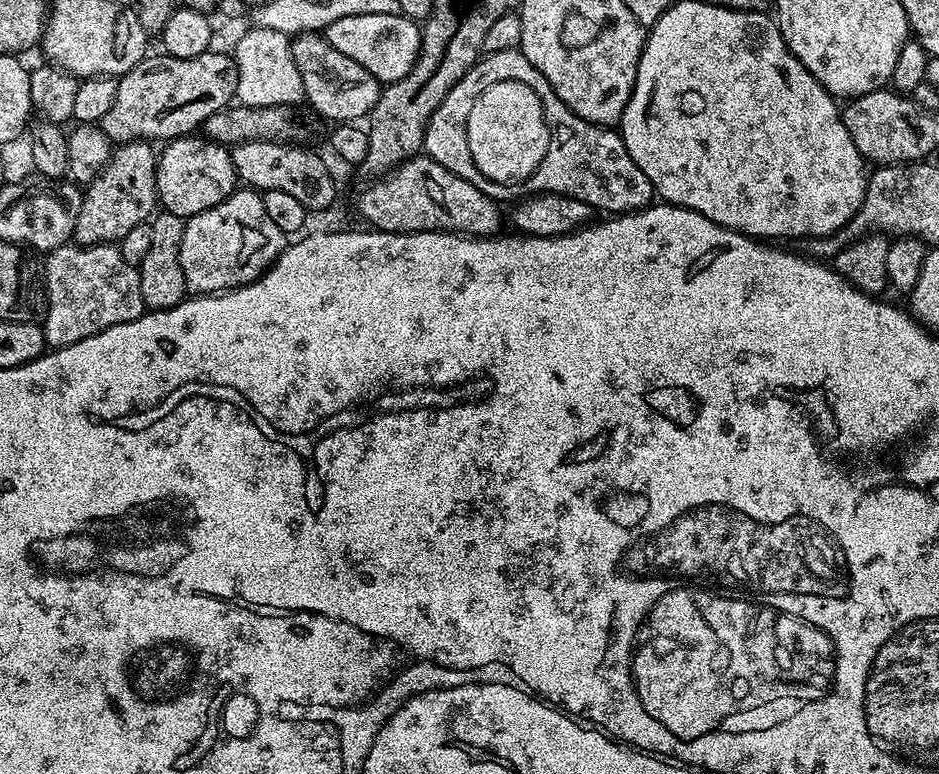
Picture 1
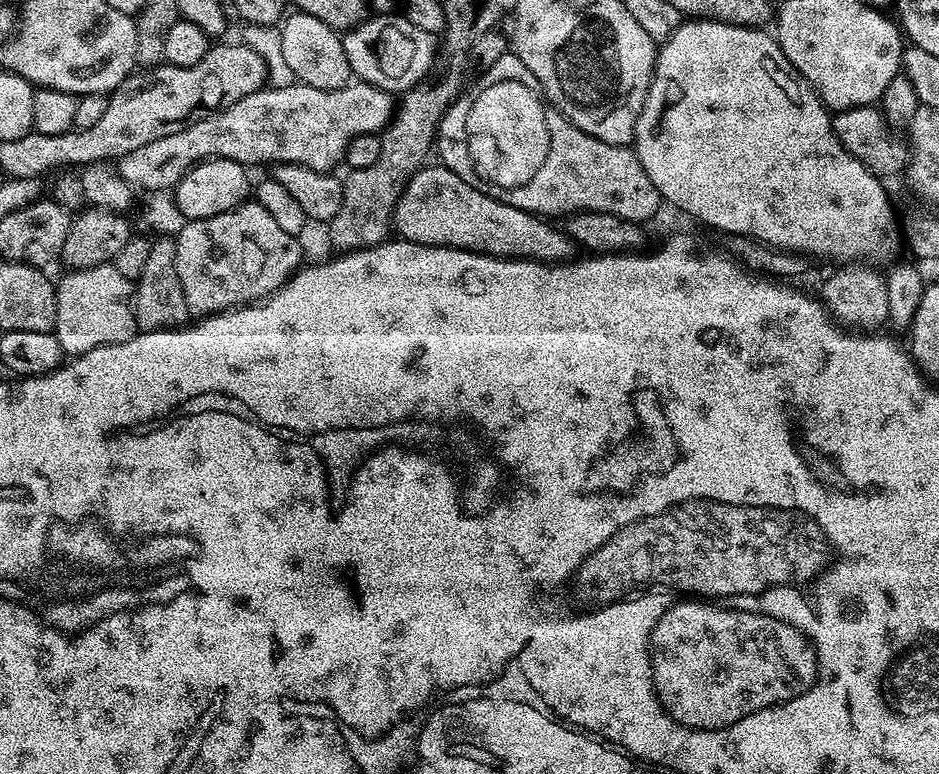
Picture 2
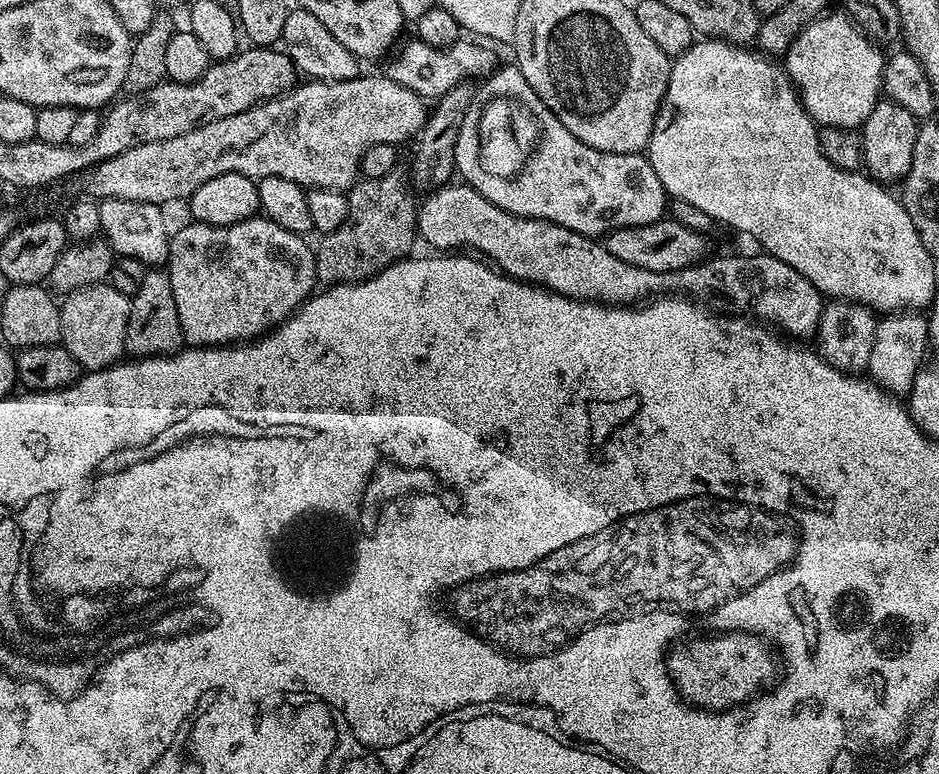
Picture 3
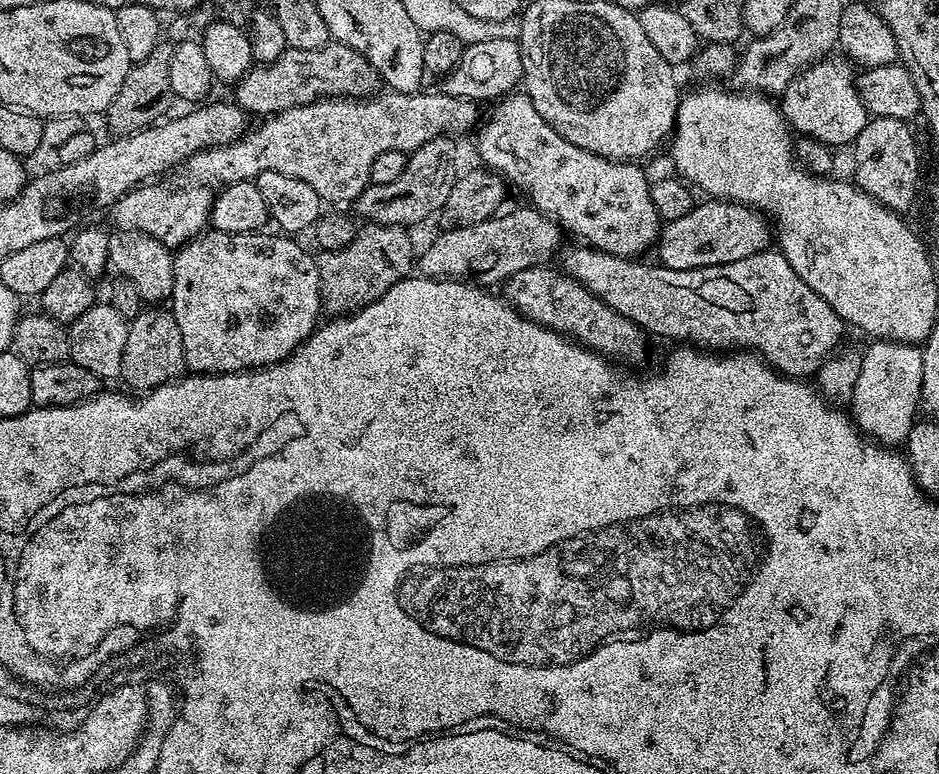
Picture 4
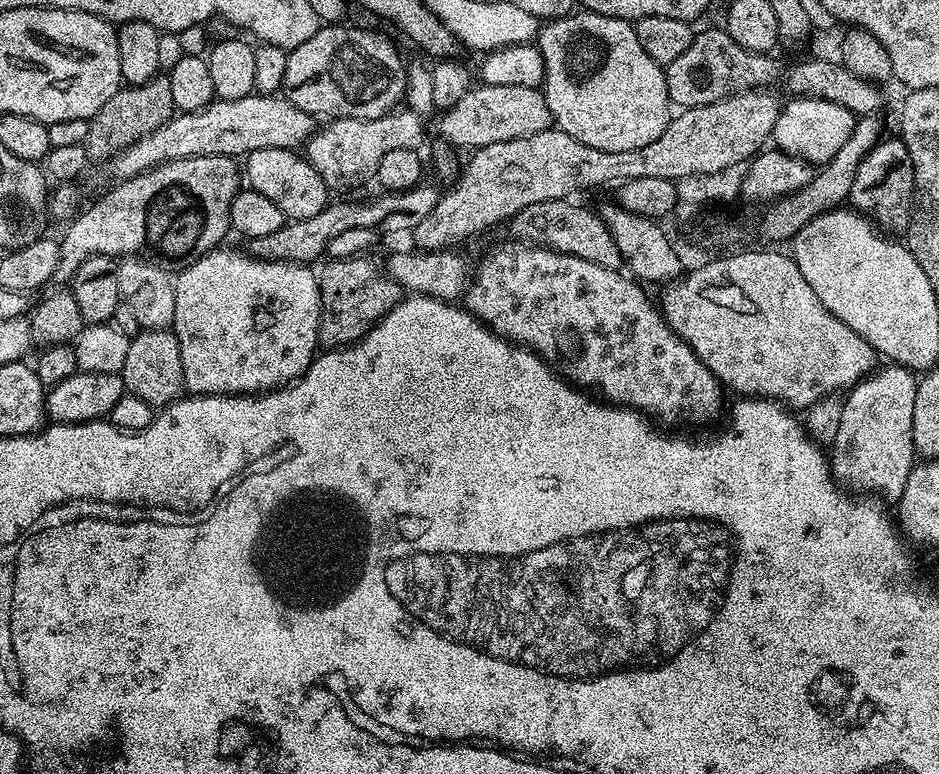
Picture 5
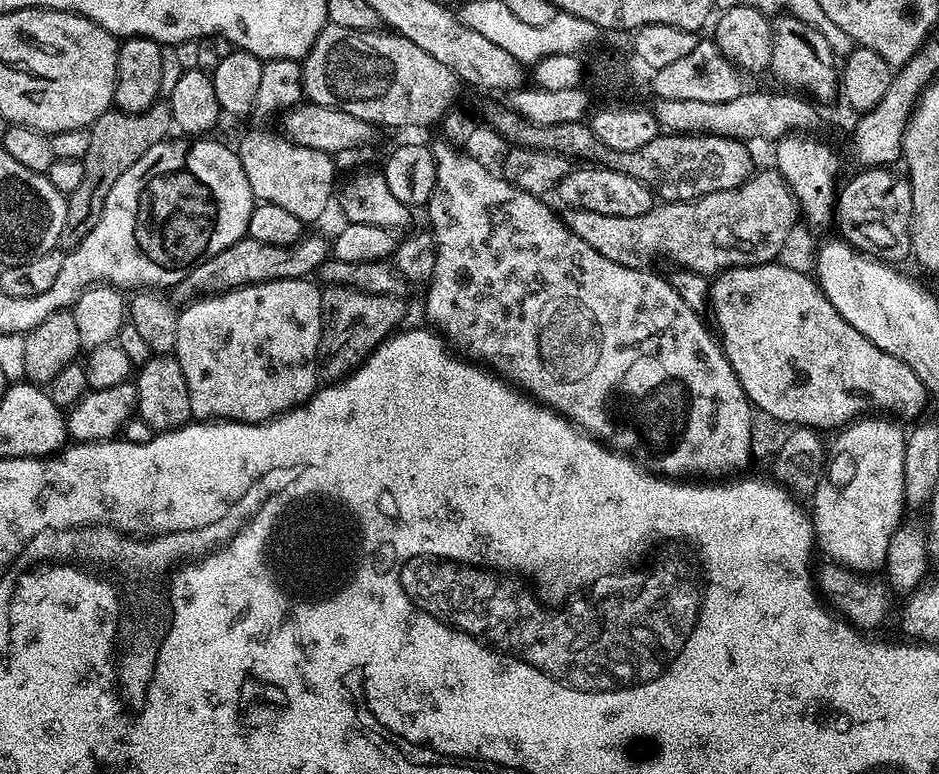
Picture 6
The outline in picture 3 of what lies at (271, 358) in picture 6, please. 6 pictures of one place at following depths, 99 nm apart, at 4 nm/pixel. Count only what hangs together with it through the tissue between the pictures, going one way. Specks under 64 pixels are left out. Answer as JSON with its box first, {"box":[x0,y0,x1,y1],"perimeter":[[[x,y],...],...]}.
{"box":[166,214,318,348],"perimeter":[[[263,214],[230,226],[188,222],[185,228],[173,231],[166,271],[174,290],[174,306],[178,306],[185,345],[215,348],[247,342],[271,332],[289,316],[295,316],[318,284],[316,258],[304,240],[307,239],[301,233],[286,230]]]}

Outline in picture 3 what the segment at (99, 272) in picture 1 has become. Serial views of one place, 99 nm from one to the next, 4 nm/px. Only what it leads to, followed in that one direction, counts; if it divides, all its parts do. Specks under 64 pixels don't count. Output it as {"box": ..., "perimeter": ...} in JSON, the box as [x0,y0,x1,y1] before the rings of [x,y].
{"box":[60,282,131,369],"perimeter":[[[111,282],[95,284],[63,297],[60,304],[62,347],[78,358],[81,369],[110,368],[125,355],[126,326],[130,322],[131,305],[130,297],[114,290]]]}

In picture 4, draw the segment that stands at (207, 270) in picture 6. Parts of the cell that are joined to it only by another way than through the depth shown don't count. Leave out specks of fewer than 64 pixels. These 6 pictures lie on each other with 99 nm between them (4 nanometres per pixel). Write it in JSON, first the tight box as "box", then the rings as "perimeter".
{"box":[354,134,458,228],"perimeter":[[[445,134],[414,150],[406,162],[406,170],[402,170],[402,175],[394,178],[394,182],[369,183],[368,188],[362,190],[360,197],[354,201],[355,215],[370,224],[393,224],[399,228],[420,224],[432,215],[433,219],[443,209],[446,198],[450,198],[450,190],[458,179],[456,144],[452,140],[455,139]]]}

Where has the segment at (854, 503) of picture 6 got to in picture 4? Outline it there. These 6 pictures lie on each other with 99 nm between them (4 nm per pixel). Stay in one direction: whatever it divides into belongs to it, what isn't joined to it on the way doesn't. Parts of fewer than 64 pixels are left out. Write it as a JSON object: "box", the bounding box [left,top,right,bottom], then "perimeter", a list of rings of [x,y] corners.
{"box":[850,339,921,446],"perimeter":[[[877,339],[868,349],[863,349],[862,374],[858,374],[858,383],[854,385],[850,415],[865,437],[882,438],[888,446],[903,445],[918,419],[916,408],[918,412],[921,407],[921,390],[921,349],[900,340]]]}

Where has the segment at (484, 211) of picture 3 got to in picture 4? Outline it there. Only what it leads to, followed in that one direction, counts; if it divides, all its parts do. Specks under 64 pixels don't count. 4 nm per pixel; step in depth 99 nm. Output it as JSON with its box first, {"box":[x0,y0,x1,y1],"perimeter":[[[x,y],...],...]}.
{"box":[563,247,844,378],"perimeter":[[[579,247],[563,249],[564,275],[573,276],[603,304],[632,320],[645,333],[653,332],[700,350],[747,350],[780,375],[793,378],[815,377],[821,364],[841,347],[844,321],[798,278],[779,250],[756,252],[738,262],[709,268],[670,270],[655,263],[643,264],[640,258]]]}

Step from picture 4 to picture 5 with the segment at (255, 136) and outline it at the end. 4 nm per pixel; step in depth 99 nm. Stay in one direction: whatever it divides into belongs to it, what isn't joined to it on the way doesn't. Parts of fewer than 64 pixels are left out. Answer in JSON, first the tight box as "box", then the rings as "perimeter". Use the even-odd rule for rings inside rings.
{"box":[306,83,554,194],"perimeter":[[[485,83],[473,86],[456,106],[445,111],[439,118],[440,132],[449,140],[445,141],[457,149],[468,148],[467,150],[538,134],[554,124],[550,106],[540,88],[490,86]],[[393,110],[387,112],[382,118],[374,118],[373,120],[355,120],[354,118],[332,118],[327,121],[328,124],[312,133],[312,137],[306,141],[306,158],[314,166],[314,170],[318,170],[318,174],[322,178],[322,182],[326,182],[326,186],[333,193],[344,194],[347,188],[360,188],[367,180],[373,179],[378,162],[382,162],[385,154],[390,154],[390,150],[402,150],[403,148],[419,149],[420,143],[424,140],[425,121],[412,111]]]}

